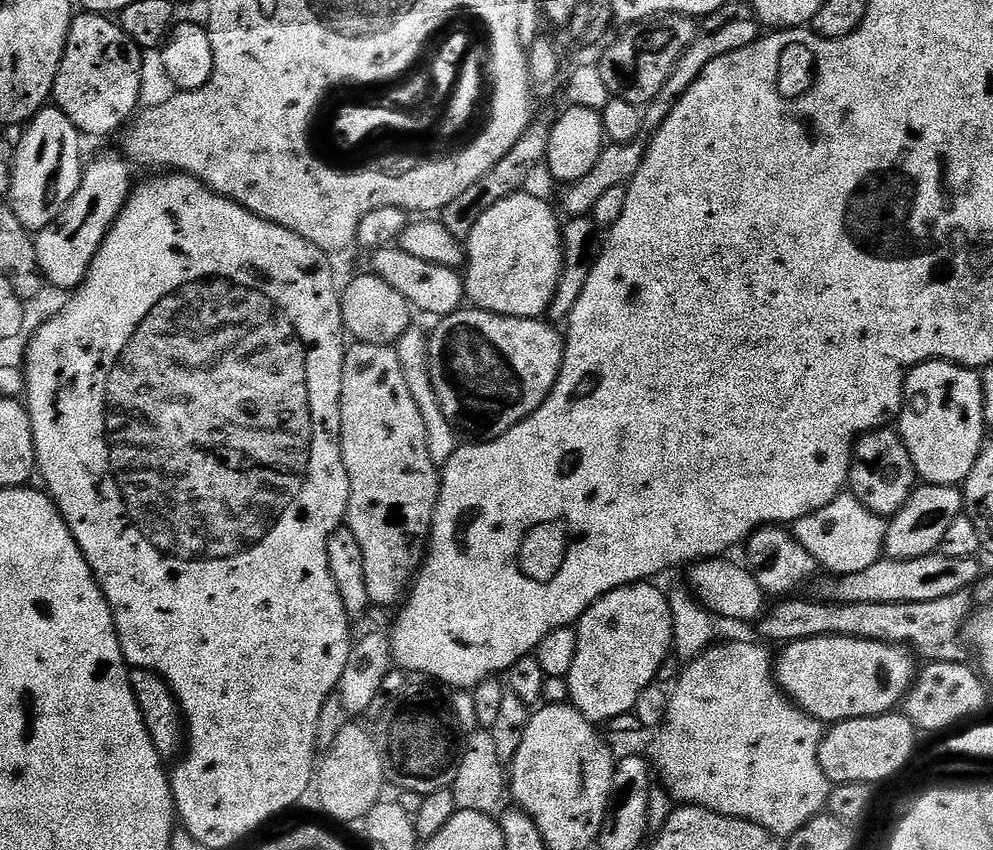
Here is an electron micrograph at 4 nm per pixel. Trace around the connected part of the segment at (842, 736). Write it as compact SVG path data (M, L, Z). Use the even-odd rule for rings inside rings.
M903 714L863 716L853 720L841 720L825 731L820 744L820 765L826 778L833 785L867 784L876 786L879 780L896 776L913 759L912 729Z

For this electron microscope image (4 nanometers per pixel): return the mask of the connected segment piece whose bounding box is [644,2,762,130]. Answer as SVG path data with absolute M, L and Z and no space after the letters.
M730 2L726 6L722 6L722 10L703 17L695 42L682 54L682 58L674 66L670 78L666 78L666 86L662 86L658 95L647 104L644 118L645 129L655 130L662 122L666 122L670 110L674 110L674 106L680 101L682 94L686 94L686 90L690 90L690 86L696 81L698 74L702 74L702 70L706 70L706 66L710 66L710 62L714 62L714 58L722 58L722 54L742 50L742 46L750 46L759 40L761 35L762 25L747 3Z

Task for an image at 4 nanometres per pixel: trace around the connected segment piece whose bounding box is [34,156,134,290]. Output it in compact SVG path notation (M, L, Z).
M100 156L92 165L83 169L80 177L80 188L72 197L67 206L58 214L50 226L46 226L41 232L35 233L34 243L36 245L36 266L40 269L41 276L49 285L56 288L68 288L75 290L83 284L106 234L112 229L114 221L120 217L120 211L124 203L128 201L128 195L132 193L134 179L132 180L132 168L127 164L127 159L119 160L116 156Z

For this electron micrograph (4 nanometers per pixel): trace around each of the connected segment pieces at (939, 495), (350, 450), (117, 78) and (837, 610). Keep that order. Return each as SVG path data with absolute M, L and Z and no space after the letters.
M921 483L912 489L910 498L887 521L888 529L884 539L884 556L890 560L909 560L933 555L939 549L946 529L954 518L964 512L964 493L959 487L950 484Z
M391 344L347 345L342 362L342 394L340 395L340 449L346 474L350 478L350 502L346 526L362 546L362 562L366 565L366 594L369 601L391 609L405 599L424 562L432 535L432 519L440 500L441 469L430 458L430 442L422 410L406 386L402 362Z
M81 11L73 15L64 57L52 87L51 99L55 107L66 114L66 118L70 118L73 126L85 137L114 135L124 123L127 125L137 115L140 91L144 88L144 60L140 55L142 49L139 43L130 39L115 19L100 16L97 12Z
M971 591L950 594L950 598L934 598L934 602L854 602L853 604L826 604L819 598L812 600L796 600L800 598L784 598L765 611L758 627L765 636L763 639L777 640L777 645L793 644L796 640L818 638L819 636L849 636L863 640L877 640L887 644L902 644L914 650L917 657L937 664L938 662L965 663L970 656L970 648L962 642L962 633L966 628L966 621L974 611Z

